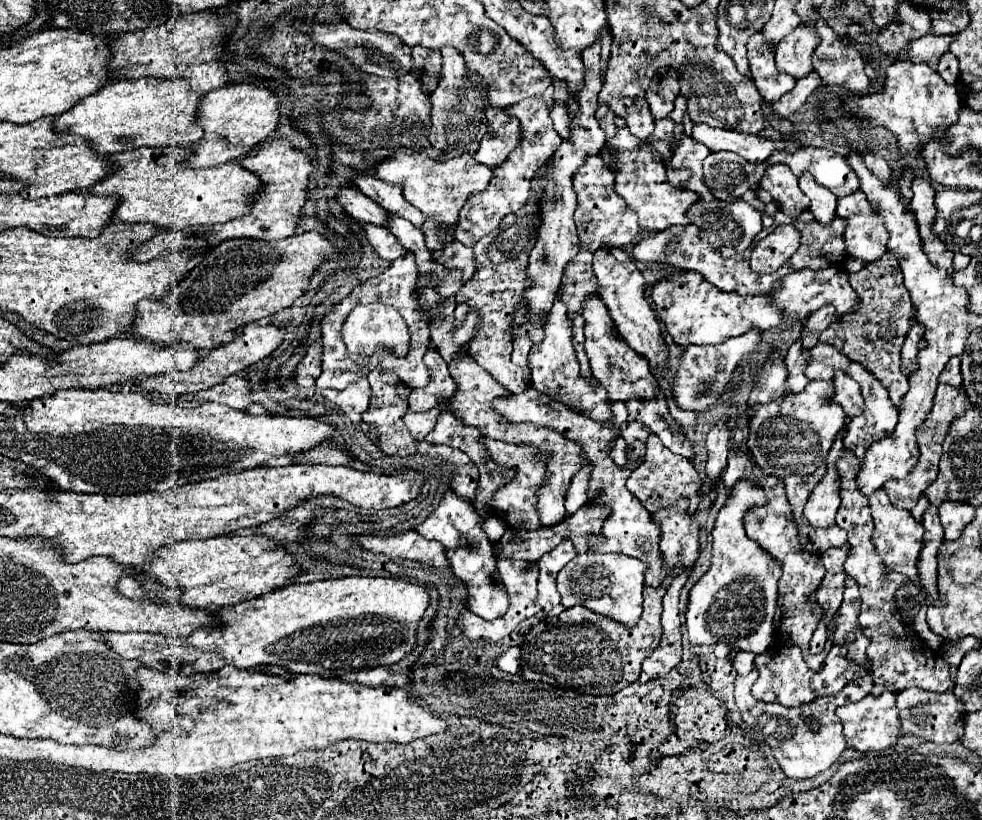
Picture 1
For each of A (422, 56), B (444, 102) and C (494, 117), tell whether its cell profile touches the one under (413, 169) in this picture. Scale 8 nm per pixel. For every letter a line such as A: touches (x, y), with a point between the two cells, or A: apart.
A: apart
B: touches (449, 159)
C: touches (479, 161)

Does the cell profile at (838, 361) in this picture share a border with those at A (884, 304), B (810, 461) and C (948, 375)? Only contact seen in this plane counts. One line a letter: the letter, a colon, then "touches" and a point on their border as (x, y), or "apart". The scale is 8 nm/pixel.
A: touches (835, 349)
B: touches (820, 380)
C: apart

